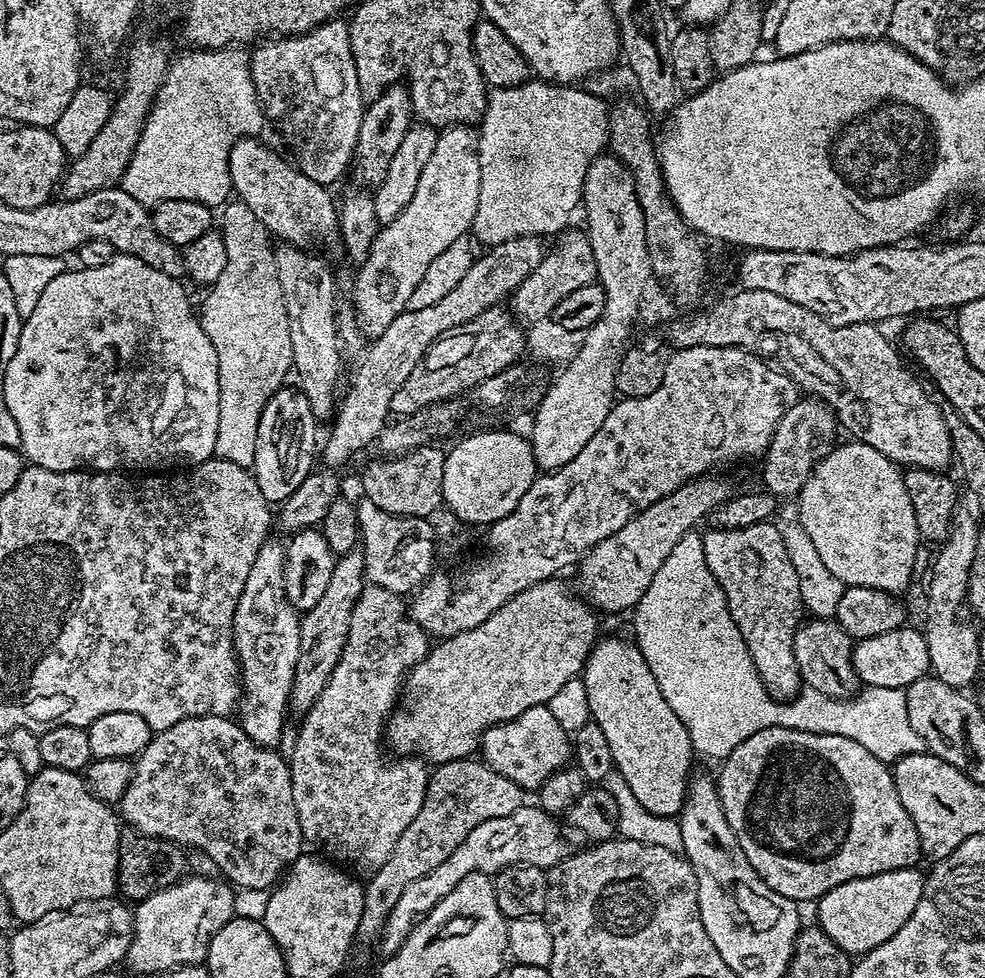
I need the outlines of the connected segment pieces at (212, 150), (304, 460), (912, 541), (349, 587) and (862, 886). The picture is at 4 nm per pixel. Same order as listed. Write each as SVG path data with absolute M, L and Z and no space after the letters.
M241 47L195 49L189 53L182 57L179 55L169 65L120 183L124 192L147 208L153 208L162 201L180 200L200 202L211 208L223 207L233 193L229 172L231 148L238 139L257 137L266 125L252 78L251 61Z
M281 386L275 394L266 402L266 406L260 415L258 422L258 442L251 471L258 482L258 490L269 502L286 501L290 494L294 494L302 486L302 482L314 471L312 459L317 459L318 444L316 448L316 420L318 413L310 410L310 402L306 400L306 394L300 391L299 387Z
M863 442L856 444L844 444L836 449L824 462L823 460L813 469L812 476L808 479L806 486L800 491L798 503L800 503L799 527L806 530L810 542L814 542L814 550L818 550L818 558L822 558L822 563L834 578L838 578L845 586L853 588L873 588L879 592L891 592L900 594L900 591L912 580L912 571L916 568L916 551L922 545L922 537L918 526L914 522L914 506L910 506L910 494L906 494L904 485L904 472L890 458L878 454L874 446Z
M359 551L350 552L337 559L334 574L330 574L330 586L326 586L326 594L322 594L318 606L314 606L309 612L301 615L300 653L296 673L292 679L292 699L290 701L293 713L309 712L316 699L322 694L326 682L330 682L330 674L334 666L338 666L342 658L342 650L348 641L352 611L365 587L364 557Z
M913 866L890 870L834 886L834 890L827 892L818 901L818 927L852 958L859 958L882 946L882 942L902 930L923 896L925 877L922 874L920 876L918 869Z

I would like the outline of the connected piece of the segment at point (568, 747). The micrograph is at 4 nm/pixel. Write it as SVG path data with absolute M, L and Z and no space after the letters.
M546 704L534 706L513 720L493 724L484 732L482 741L484 763L502 774L502 778L518 782L525 790L539 790L555 772L569 763L572 755L573 741L569 733L558 726L558 718L554 718L551 707Z

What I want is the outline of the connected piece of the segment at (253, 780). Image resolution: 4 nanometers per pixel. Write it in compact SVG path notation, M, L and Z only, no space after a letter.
M187 716L182 722L176 722L174 726L155 733L152 741L146 746L146 750L135 757L130 786L126 786L126 794L120 799L118 805L119 815L129 829L139 832L141 836L147 836L153 840L163 840L177 846L197 848L210 854L210 858L214 858L214 862L220 868L221 877L227 883L237 889L249 888L252 892L262 891L261 893L263 893L265 890L271 889L283 877L284 873L288 871L288 867L302 855L306 848L302 826L298 826L298 814L294 805L291 765L285 757L283 759L278 753L276 748L263 748L261 744L255 744L240 729L240 725L235 719L226 716Z

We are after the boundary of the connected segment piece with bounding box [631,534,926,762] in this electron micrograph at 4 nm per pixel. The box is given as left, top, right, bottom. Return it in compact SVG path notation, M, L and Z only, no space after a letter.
M699 535L684 536L674 546L631 616L636 631L634 643L642 658L646 658L662 698L670 702L670 710L686 726L693 753L729 756L746 738L767 728L838 734L838 738L850 738L850 742L866 746L874 758L885 762L925 751L922 738L910 726L903 688L867 687L863 694L835 700L805 687L791 702L774 699L750 658L750 650L746 650L746 642L738 634L738 626L732 624L722 586L718 586L706 566L704 541Z

